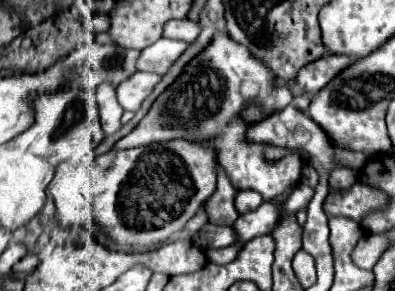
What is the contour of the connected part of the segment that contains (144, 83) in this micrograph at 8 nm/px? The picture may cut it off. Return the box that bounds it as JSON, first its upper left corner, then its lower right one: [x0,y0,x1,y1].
[116,71,160,111]

